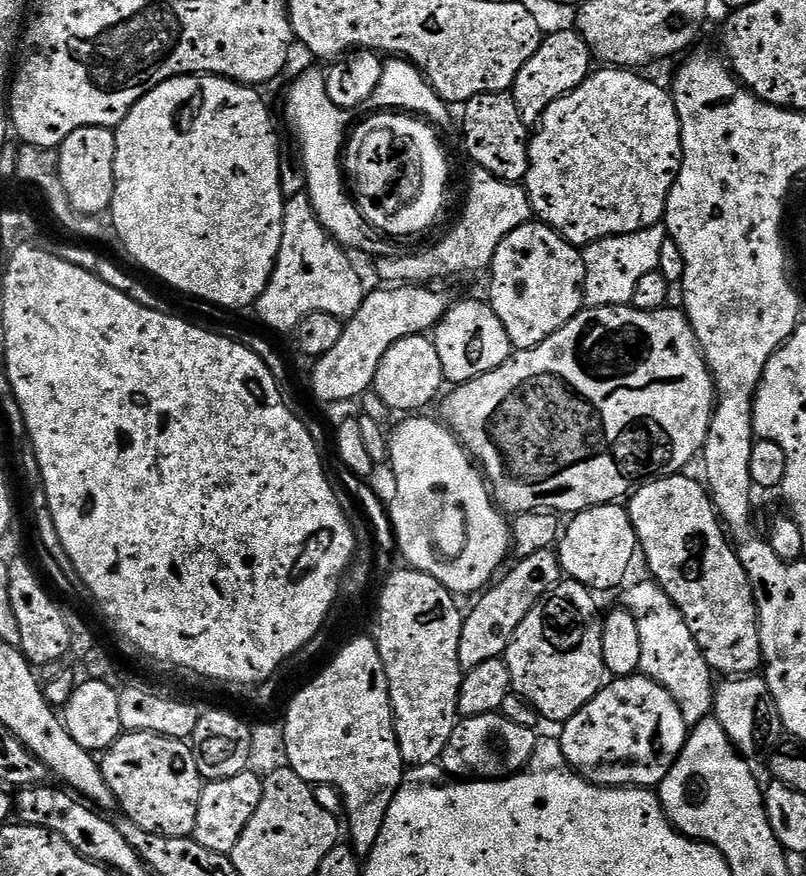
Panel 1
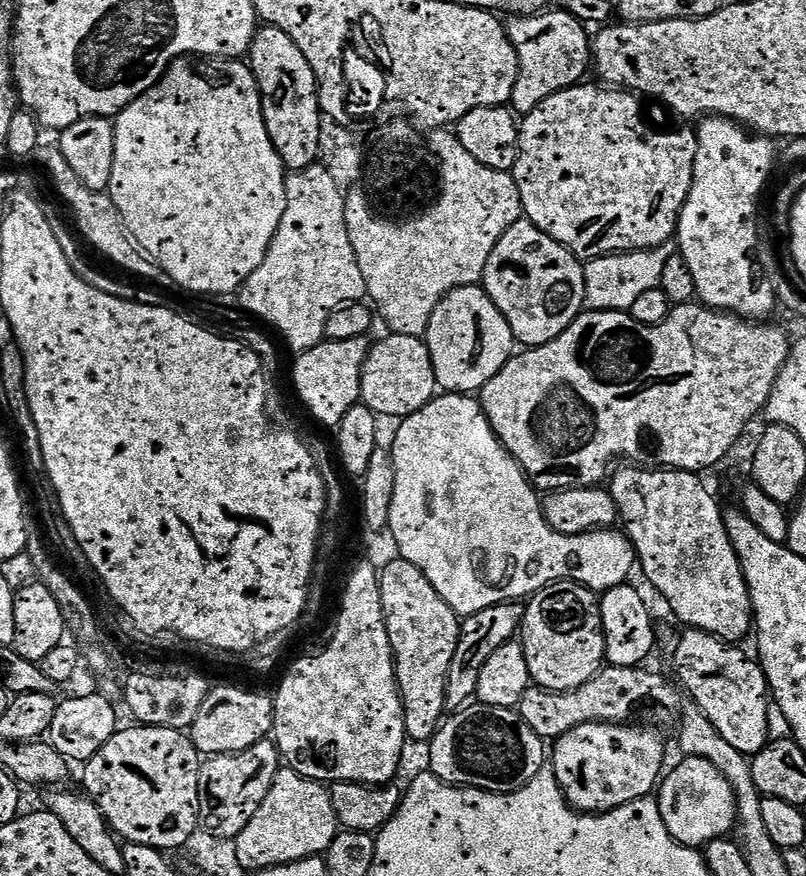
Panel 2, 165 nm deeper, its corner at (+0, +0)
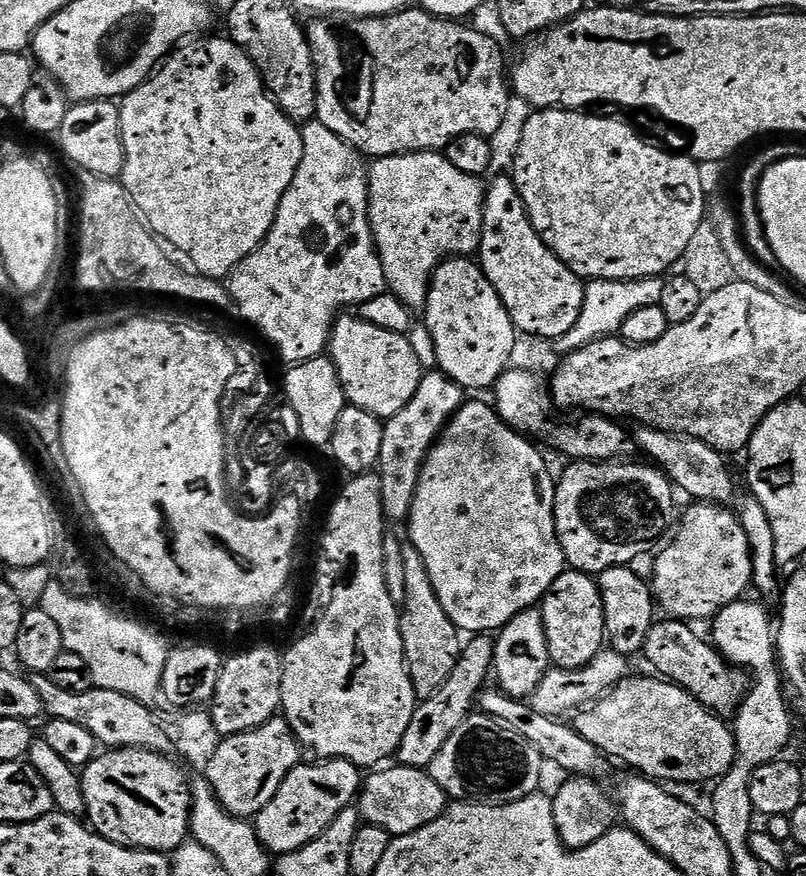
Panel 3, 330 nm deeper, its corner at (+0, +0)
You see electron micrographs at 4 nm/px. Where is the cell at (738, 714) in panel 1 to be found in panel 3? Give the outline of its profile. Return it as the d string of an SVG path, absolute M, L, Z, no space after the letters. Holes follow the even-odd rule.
M677 618L657 619L642 649L645 656L663 679L672 681L679 688L684 688L691 696L701 700L704 705L717 714L735 713L741 700L750 687L749 677L739 667L725 659L723 653L707 639L705 641L695 632L691 623Z

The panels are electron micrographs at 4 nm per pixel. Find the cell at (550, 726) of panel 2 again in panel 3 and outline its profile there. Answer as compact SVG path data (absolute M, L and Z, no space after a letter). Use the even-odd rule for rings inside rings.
M629 674L619 680L599 700L575 713L576 732L582 734L582 738L586 738L586 742L590 742L605 757L613 756L614 759L629 764L639 775L657 782L673 780L676 784L704 784L707 780L718 781L736 761L733 729L727 723L724 725L717 713L691 696L686 689L679 688L670 680L652 676Z

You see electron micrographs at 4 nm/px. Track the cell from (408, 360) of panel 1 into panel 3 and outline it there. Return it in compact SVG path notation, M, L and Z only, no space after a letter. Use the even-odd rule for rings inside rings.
M344 314L337 319L332 326L332 339L328 341L327 351L332 365L338 370L345 401L351 407L387 418L398 414L398 410L414 398L414 390L418 390L418 382L424 376L425 369L420 368L420 356L408 339L403 332L370 326L370 322L356 314Z

